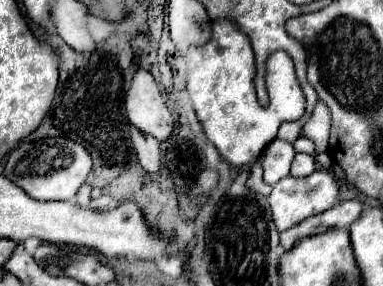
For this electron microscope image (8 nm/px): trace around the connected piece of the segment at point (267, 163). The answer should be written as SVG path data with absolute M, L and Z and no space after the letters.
M275 139L267 149L265 149L265 159L263 159L263 179L267 185L275 185L279 179L289 175L291 161L295 157L295 149L287 141Z

